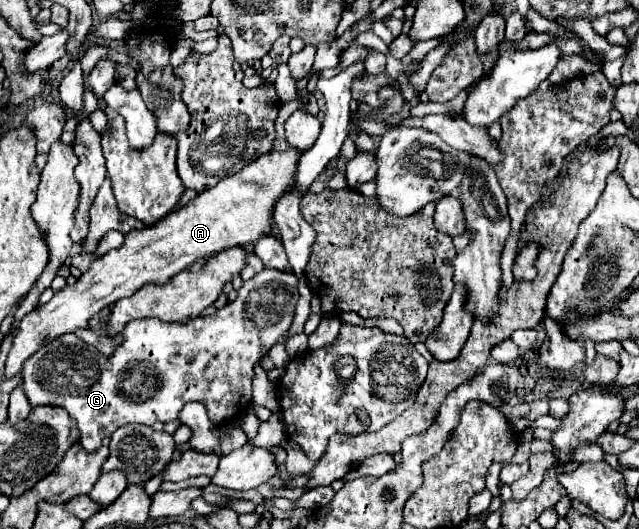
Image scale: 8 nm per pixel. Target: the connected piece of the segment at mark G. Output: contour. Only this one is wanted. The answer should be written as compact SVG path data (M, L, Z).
M263 269L253 279L243 283L233 303L227 303L213 315L199 315L185 323L165 323L157 317L129 321L121 333L123 343L117 345L113 355L103 355L93 345L89 353L89 345L83 339L67 333L43 345L23 363L23 391L31 407L65 407L67 413L77 421L77 427L81 431L79 443L83 445L83 449L87 449L87 453L99 449L103 439L111 437L115 429L127 423L153 425L177 419L179 409L183 409L185 401L201 401L207 407L209 419L219 425L227 417L233 417L237 411L245 413L251 401L253 365L263 355L267 355L267 351L283 333L289 331L295 317L297 299L297 277L293 273Z

